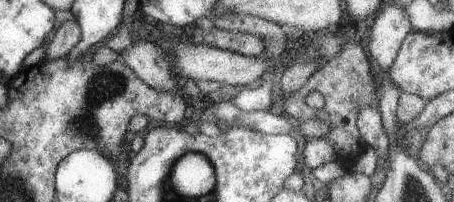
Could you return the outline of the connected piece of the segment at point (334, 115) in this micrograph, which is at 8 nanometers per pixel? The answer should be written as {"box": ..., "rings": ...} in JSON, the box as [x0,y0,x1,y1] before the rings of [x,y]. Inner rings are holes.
{"box":[275,41,379,171],"rings":[[[349,41],[349,43],[344,43],[344,47],[340,52],[337,52],[337,55],[335,55],[335,57],[332,57],[324,66],[321,66],[319,67],[319,69],[315,70],[309,76],[309,79],[305,82],[305,85],[303,85],[303,87],[300,87],[298,90],[296,90],[294,94],[292,94],[291,96],[283,96],[283,95],[277,96],[275,106],[277,107],[278,111],[285,110],[287,113],[289,113],[289,115],[291,115],[291,117],[295,117],[298,123],[303,123],[303,122],[306,122],[307,120],[319,120],[319,121],[325,122],[326,125],[328,126],[328,132],[323,137],[313,137],[313,138],[321,138],[323,140],[327,140],[328,142],[331,142],[336,151],[335,161],[340,163],[346,171],[351,171],[351,169],[354,167],[355,163],[357,162],[359,156],[368,147],[368,145],[365,143],[365,140],[362,138],[362,135],[360,134],[360,131],[358,130],[358,127],[357,127],[358,113],[363,108],[377,108],[379,105],[378,90],[376,90],[373,80],[374,78],[373,78],[373,74],[371,73],[371,63],[367,60],[367,55],[365,55],[365,48],[363,47],[362,43],[358,43],[356,41]],[[311,91],[319,91],[319,93],[323,95],[325,100],[325,105],[323,106],[323,108],[320,108],[320,109],[311,108],[309,105],[305,103],[304,99],[308,93],[311,93]]]}

